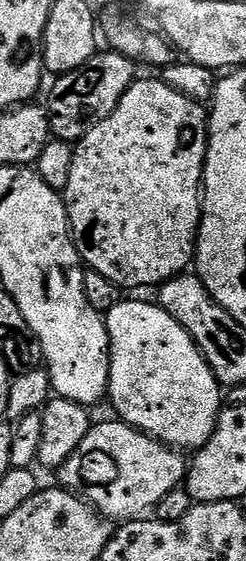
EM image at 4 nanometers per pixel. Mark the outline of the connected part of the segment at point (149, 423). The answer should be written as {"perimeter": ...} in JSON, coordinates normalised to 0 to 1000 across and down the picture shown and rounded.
{"perimeter":[[[488,533],[459,553],[431,556],[427,569],[451,611],[435,697],[443,715],[467,725],[463,740],[528,763],[650,784],[687,799],[805,802],[833,797],[915,725],[915,699],[776,597],[630,538],[593,542],[581,535]]]}

